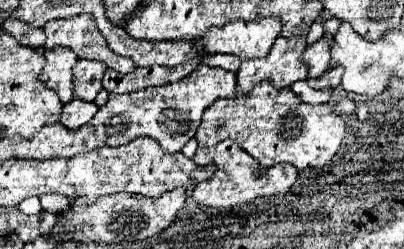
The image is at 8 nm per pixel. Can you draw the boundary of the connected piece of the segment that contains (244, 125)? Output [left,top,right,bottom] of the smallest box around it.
[196,83,346,175]

